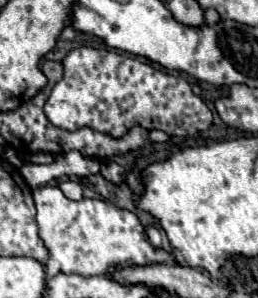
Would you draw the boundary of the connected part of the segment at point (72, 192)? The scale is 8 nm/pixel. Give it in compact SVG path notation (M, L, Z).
M65 181L65 183L59 183L59 189L69 197L69 199L83 199L83 191L81 191L81 185L75 183L75 181Z

